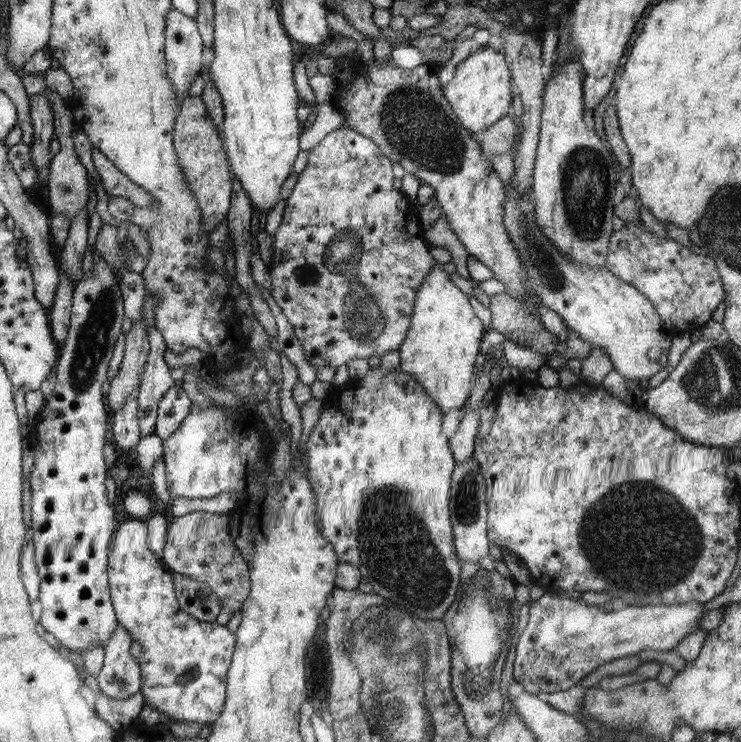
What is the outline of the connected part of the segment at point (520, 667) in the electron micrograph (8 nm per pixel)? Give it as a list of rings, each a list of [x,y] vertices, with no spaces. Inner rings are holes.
[[[544,593],[530,604],[528,626],[516,644],[513,678],[526,689],[527,693],[561,692],[569,690],[576,680],[584,679],[594,668],[608,662],[634,656],[642,650],[672,651],[676,644],[688,634],[696,632],[702,624],[701,618],[706,614],[705,603],[691,600],[684,604],[658,606],[623,606],[616,611],[604,611],[602,607],[590,605],[581,599],[572,600],[559,593]]]

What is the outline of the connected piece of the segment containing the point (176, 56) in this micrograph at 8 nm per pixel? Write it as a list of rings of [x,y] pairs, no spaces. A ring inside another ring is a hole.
[[[176,8],[170,9],[165,30],[165,61],[179,102],[188,97],[194,80],[200,77],[202,52],[204,39],[197,21]]]

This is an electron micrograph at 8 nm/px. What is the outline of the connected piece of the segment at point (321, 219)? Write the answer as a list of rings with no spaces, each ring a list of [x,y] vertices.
[[[344,126],[327,134],[320,144],[309,151],[308,164],[298,174],[298,181],[293,191],[283,203],[285,208],[282,212],[282,222],[274,234],[274,254],[269,269],[272,275],[271,295],[293,326],[295,335],[300,339],[305,350],[306,358],[316,368],[321,366],[338,368],[342,364],[347,365],[355,358],[368,360],[370,356],[382,356],[388,350],[398,350],[404,344],[412,326],[416,295],[421,290],[422,284],[429,278],[432,268],[439,265],[438,258],[434,258],[432,247],[426,246],[424,232],[427,228],[420,224],[420,206],[413,198],[410,198],[410,194],[406,194],[406,190],[402,190],[402,186],[398,186],[398,174],[394,174],[394,164],[394,160],[386,156],[373,139],[353,128]]]

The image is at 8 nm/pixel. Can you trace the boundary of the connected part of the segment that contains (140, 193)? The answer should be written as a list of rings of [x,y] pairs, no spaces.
[[[92,147],[92,162],[98,172],[102,188],[111,198],[128,198],[139,208],[152,208],[154,196],[146,189],[132,183],[96,147]]]

